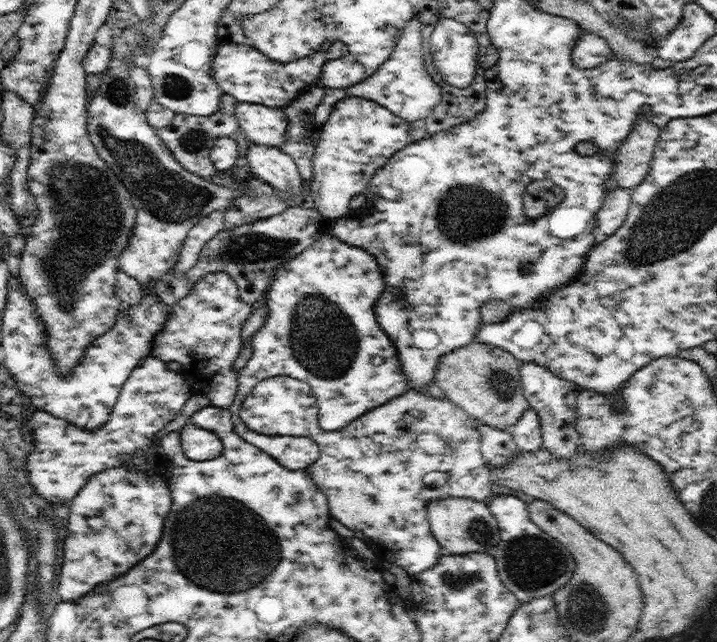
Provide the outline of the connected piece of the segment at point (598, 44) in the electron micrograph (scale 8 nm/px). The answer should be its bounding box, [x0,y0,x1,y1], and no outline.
[572,30,612,69]

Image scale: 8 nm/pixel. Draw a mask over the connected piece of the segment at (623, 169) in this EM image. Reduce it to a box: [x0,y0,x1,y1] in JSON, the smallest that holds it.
[612,117,661,190]

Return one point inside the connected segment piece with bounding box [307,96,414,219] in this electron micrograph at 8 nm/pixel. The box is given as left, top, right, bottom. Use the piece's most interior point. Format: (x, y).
(360, 136)

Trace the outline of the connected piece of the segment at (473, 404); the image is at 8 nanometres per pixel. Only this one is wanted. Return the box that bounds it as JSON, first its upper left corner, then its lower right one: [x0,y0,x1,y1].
[434,340,530,431]

